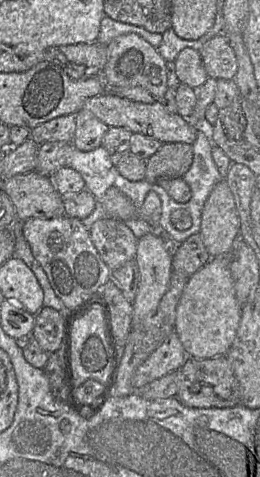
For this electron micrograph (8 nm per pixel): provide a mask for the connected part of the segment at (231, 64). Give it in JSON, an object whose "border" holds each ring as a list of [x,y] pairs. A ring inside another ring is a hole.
{"border":[[[216,35],[199,50],[208,77],[234,80],[238,70],[237,60],[227,36]]]}

